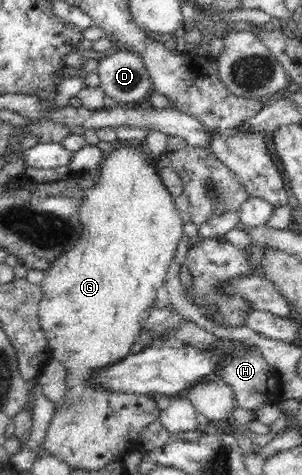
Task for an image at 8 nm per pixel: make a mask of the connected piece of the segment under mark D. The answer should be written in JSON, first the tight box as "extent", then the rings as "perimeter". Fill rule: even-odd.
{"extent":[97,47,153,105],"perimeter":[[[115,47],[97,65],[100,88],[119,105],[132,105],[153,90],[142,58]]]}

